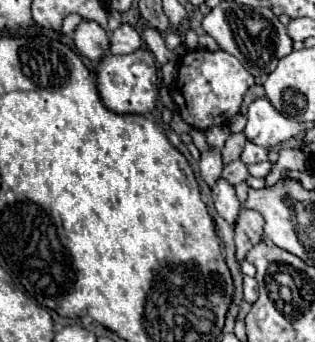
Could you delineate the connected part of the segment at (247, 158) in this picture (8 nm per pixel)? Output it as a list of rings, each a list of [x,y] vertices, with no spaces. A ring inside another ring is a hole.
[[[246,141],[240,159],[242,159],[246,165],[250,165],[250,163],[260,163],[260,161],[268,161],[268,149],[258,147],[258,145]]]

